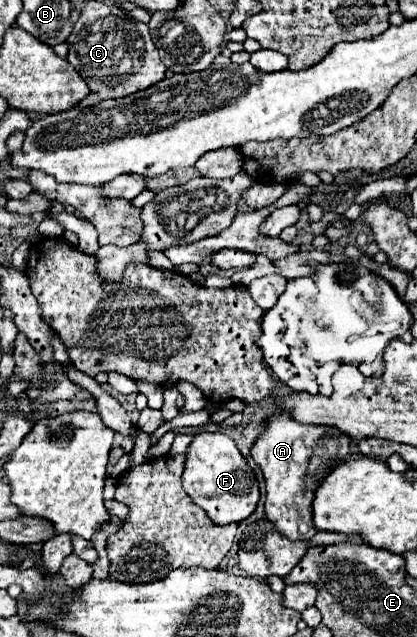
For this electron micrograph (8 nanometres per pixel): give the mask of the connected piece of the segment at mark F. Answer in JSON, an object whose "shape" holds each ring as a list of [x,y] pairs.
{"shape":[[[201,431],[195,435],[193,443],[187,449],[183,489],[201,509],[205,509],[211,521],[219,525],[239,523],[247,519],[259,503],[259,485],[253,469],[237,449],[235,441],[221,431]]]}

